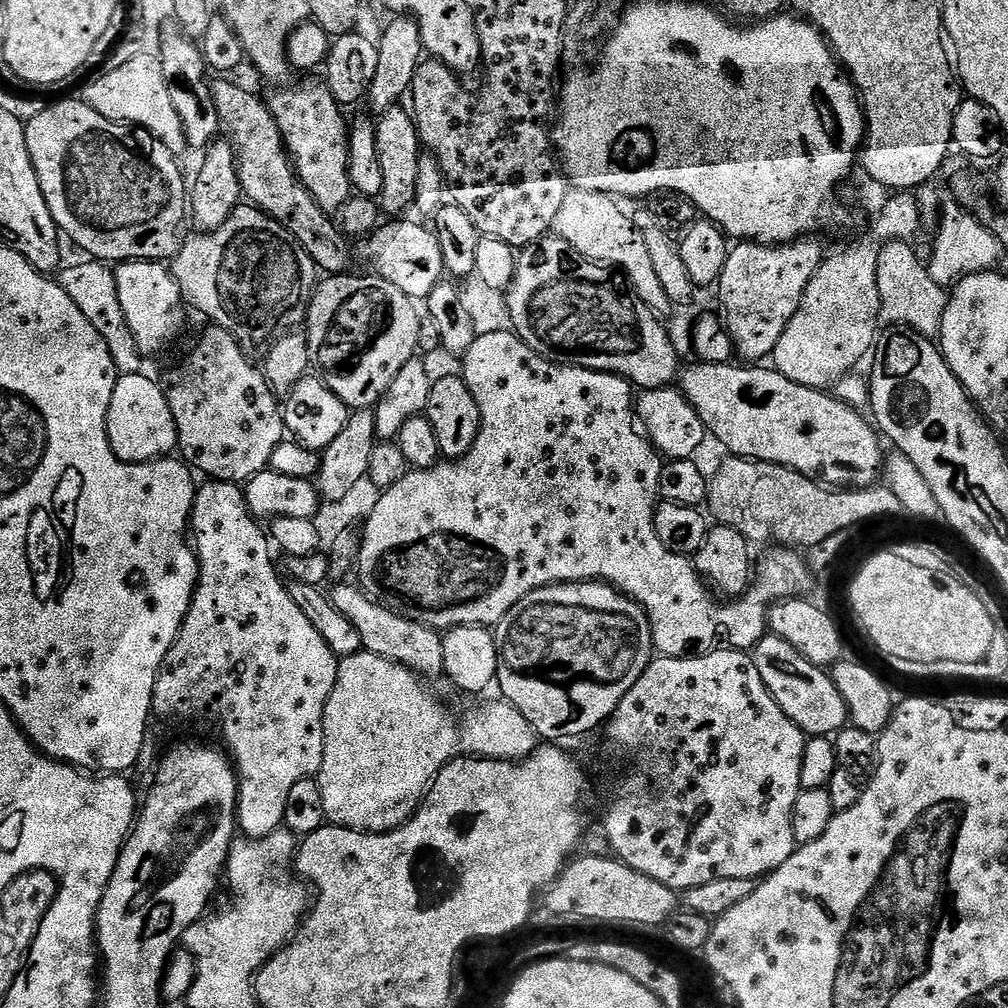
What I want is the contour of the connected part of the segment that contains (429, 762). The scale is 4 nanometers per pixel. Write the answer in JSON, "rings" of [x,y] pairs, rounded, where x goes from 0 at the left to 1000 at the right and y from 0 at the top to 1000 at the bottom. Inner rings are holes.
{"rings":[[[360,645],[340,652],[336,660],[335,673],[321,705],[321,755],[315,771],[321,812],[326,818],[356,825],[386,825],[415,805],[425,781],[447,754],[456,750],[520,754],[534,741],[530,720],[499,692],[476,698],[461,710],[451,710],[421,680],[424,678],[403,661]]]}

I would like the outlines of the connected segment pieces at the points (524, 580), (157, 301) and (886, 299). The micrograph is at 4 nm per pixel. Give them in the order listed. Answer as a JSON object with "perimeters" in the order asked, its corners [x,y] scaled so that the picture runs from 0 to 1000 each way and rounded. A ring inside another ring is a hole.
{"perimeters":[[[[509,328],[473,333],[464,349],[459,352],[458,360],[460,360],[458,375],[466,391],[470,391],[470,399],[474,399],[476,430],[470,442],[466,442],[466,446],[458,454],[434,458],[430,464],[407,466],[403,474],[399,474],[399,478],[391,478],[391,482],[382,484],[376,489],[377,497],[370,502],[365,517],[359,520],[360,532],[355,559],[356,582],[360,583],[370,595],[381,599],[397,611],[422,619],[425,623],[443,625],[471,619],[491,621],[513,597],[522,593],[522,589],[547,579],[574,579],[581,575],[598,576],[639,602],[639,608],[642,609],[647,622],[647,637],[655,651],[680,652],[686,647],[697,649],[713,647],[721,643],[749,644],[750,638],[763,626],[763,602],[775,595],[790,593],[801,588],[798,586],[801,585],[802,573],[804,574],[803,561],[799,553],[790,546],[766,546],[770,548],[764,549],[755,560],[753,557],[742,586],[725,597],[719,597],[707,590],[703,580],[690,566],[689,559],[684,553],[669,550],[661,546],[661,542],[657,542],[657,534],[653,534],[651,529],[651,502],[655,496],[655,475],[660,457],[633,420],[629,404],[629,385],[622,377],[604,369],[590,369],[568,361],[551,361],[549,357],[538,355],[533,349],[526,347],[526,343],[522,343],[522,339],[518,339]]],[[[124,258],[114,263],[113,269],[117,300],[121,300],[125,323],[129,323],[129,331],[133,331],[133,339],[140,351],[151,353],[166,341],[173,340],[183,325],[185,303],[170,269],[153,258]]],[[[887,238],[873,250],[870,266],[873,316],[878,322],[905,325],[916,333],[927,335],[933,329],[940,293],[936,283],[927,280],[918,261],[913,260],[905,245],[902,239]]]]}

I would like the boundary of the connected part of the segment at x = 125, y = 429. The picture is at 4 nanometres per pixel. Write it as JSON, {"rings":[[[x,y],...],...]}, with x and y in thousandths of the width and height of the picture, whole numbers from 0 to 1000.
{"rings":[[[123,371],[113,383],[113,391],[107,404],[107,438],[113,450],[126,460],[146,460],[148,456],[158,456],[176,447],[175,420],[173,411],[169,411],[167,394],[162,384],[158,385],[144,371]]]}

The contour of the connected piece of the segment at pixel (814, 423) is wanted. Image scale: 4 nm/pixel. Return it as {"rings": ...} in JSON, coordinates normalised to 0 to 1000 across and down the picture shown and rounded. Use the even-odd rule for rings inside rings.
{"rings":[[[687,359],[673,378],[675,388],[687,400],[692,415],[696,415],[701,432],[710,434],[726,452],[775,460],[795,468],[805,476],[816,477],[818,481],[829,486],[863,484],[872,477],[869,475],[874,475],[875,465],[879,459],[878,445],[873,445],[874,434],[860,416],[857,418],[853,414],[856,412],[850,406],[836,401],[820,388],[784,379],[784,375],[770,368],[769,364],[738,364],[742,365],[733,365],[730,359],[721,361]]]}

